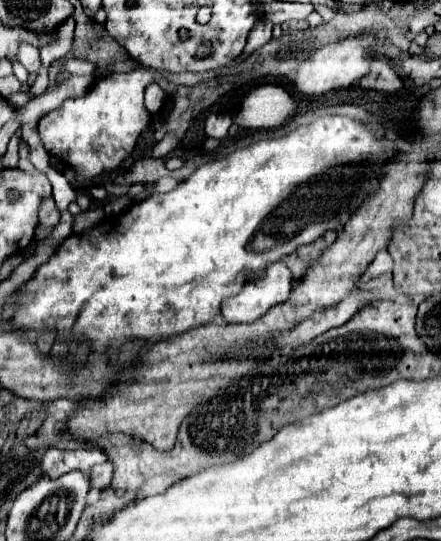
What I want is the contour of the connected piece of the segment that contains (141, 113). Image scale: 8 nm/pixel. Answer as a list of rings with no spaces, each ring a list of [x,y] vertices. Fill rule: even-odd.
[[[144,67],[128,73],[110,73],[98,79],[86,95],[66,99],[38,123],[44,149],[76,169],[84,181],[118,167],[132,153],[140,133],[150,123],[150,113],[144,107],[144,89],[152,81],[152,71]]]

